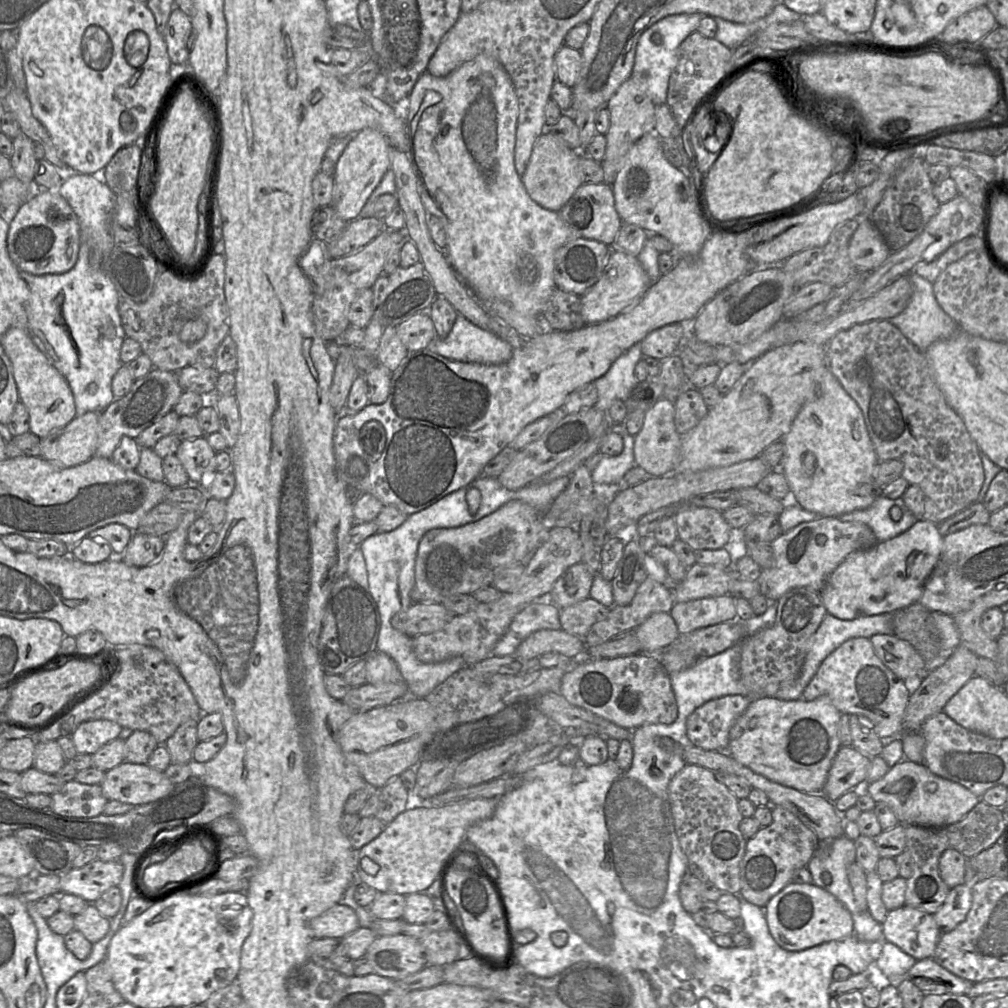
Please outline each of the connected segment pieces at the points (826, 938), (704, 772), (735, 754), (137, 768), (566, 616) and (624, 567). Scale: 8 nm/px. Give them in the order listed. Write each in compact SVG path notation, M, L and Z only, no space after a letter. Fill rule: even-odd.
M790 883L764 907L768 929L775 942L788 951L801 951L854 935L851 913L832 894L813 883Z
M686 764L674 775L668 785L668 798L676 835L689 864L696 865L708 882L714 884L723 893L740 893L740 865L745 854L747 840L739 830L743 816L738 810L738 799L725 785L715 779L714 772L694 764Z
M826 695L819 696L813 701L799 700L782 700L775 697L753 698L744 713L739 716L729 732L729 745L725 752L732 756L740 764L751 769L753 772L764 776L765 778L778 783L780 785L794 788L798 791L809 794L822 794L821 791L826 783L828 772L832 761L841 747L838 726L841 718L841 713L835 708L830 698Z
M124 761L106 771L101 782L107 800L116 800L132 805L146 804L169 794L174 784L165 775L147 763Z
M588 597L560 609L561 629L584 639L590 628L606 618L610 608Z
M638 540L625 544L616 574L611 581L614 604L628 605L637 589L647 578L644 564L645 553Z

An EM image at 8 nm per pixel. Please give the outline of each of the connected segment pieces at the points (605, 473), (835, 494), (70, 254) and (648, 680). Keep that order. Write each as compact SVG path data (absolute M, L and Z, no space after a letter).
M622 431L623 450L617 456L604 456L595 469L591 478L596 485L622 482L624 474L635 464L634 436Z
M828 367L821 377L820 394L803 405L789 432L779 441L783 442L785 451L778 469L787 478L791 491L790 501L801 508L821 517L840 517L869 507L881 495L882 488L877 486L873 477L879 460L863 413Z
M42 191L24 203L10 222L7 251L12 262L33 275L62 274L71 270L81 245L79 219L69 203L56 191Z
M653 654L620 656L581 663L563 676L559 693L570 704L628 730L646 724L671 724L678 713L670 676L657 655Z

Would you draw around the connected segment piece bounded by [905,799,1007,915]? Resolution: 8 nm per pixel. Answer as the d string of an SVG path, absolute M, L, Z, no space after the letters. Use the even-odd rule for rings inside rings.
M979 800L977 805L960 821L942 828L924 828L905 825L906 851L913 861L913 873L906 879L905 905L934 915L945 902L950 888L939 873L939 859L947 849L959 851L967 859L989 848L1001 838L1007 814Z

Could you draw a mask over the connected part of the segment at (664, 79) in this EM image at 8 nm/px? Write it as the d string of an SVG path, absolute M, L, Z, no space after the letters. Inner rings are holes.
M692 13L666 16L640 36L631 77L655 105L666 104L670 76L677 64L677 50L690 34L697 31L704 16L707 15Z

